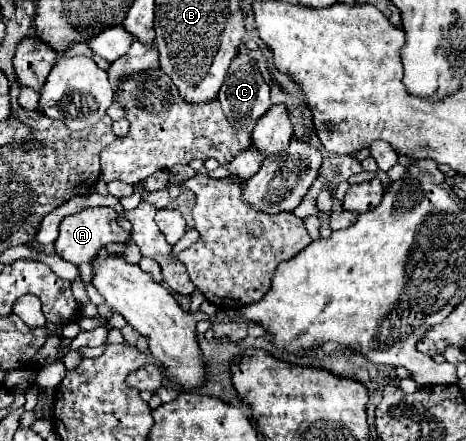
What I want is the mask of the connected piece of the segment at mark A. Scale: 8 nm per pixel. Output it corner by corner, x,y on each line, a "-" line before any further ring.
96,206
96,208
84,208
72,216
66,216
60,222
60,236
54,242
56,246
56,254
72,264
82,264
82,262
90,262
102,246
110,244
110,242
128,242
130,234
124,232
118,224
118,214
114,212
114,208
108,206

